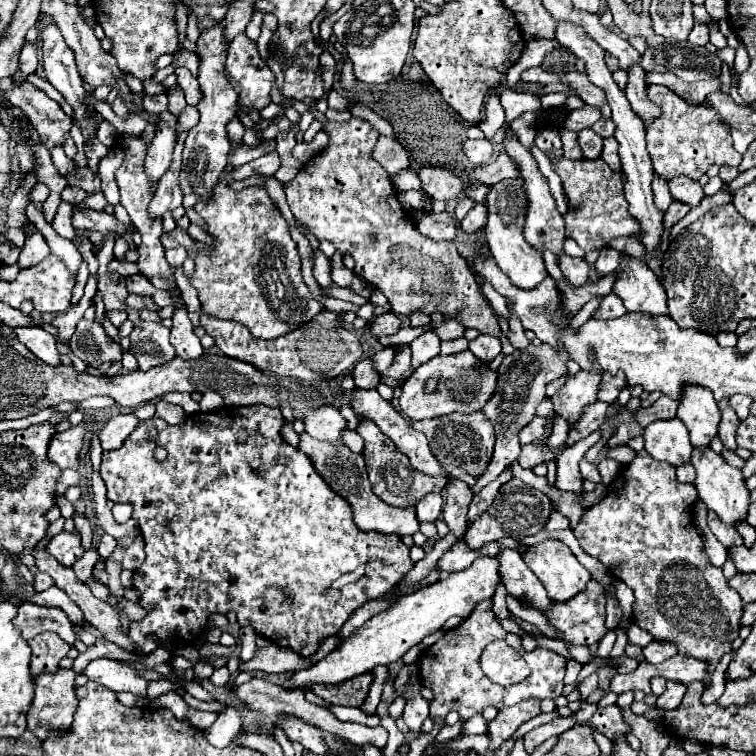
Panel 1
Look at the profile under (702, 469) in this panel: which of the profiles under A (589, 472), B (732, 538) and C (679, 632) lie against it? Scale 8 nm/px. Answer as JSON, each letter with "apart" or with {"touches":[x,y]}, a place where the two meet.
{"A":"apart","B":{"touches":[721,519]},"C":{"touches":[696,489]}}

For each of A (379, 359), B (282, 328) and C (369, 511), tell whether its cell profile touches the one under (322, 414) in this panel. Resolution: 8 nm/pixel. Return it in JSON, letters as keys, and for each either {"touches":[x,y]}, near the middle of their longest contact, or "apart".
{"A":"apart","B":"apart","C":{"touches":[322,439]}}

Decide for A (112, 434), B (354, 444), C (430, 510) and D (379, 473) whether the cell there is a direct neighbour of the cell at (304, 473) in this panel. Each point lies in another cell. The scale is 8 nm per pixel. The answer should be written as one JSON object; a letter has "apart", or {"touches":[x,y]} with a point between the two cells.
{"A":{"touches":[124,440]},"B":"apart","C":"apart","D":"apart"}

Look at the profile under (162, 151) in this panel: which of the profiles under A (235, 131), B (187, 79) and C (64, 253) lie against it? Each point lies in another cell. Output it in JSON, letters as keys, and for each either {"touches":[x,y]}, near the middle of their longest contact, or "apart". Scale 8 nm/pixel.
{"A":"apart","B":"apart","C":"apart"}

